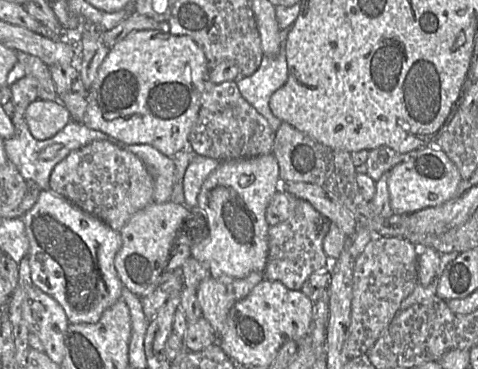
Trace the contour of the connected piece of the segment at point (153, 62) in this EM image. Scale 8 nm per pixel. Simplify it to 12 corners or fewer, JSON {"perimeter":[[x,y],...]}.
{"perimeter":[[162,29],[110,48],[81,124],[168,158],[188,144],[203,50]]}

